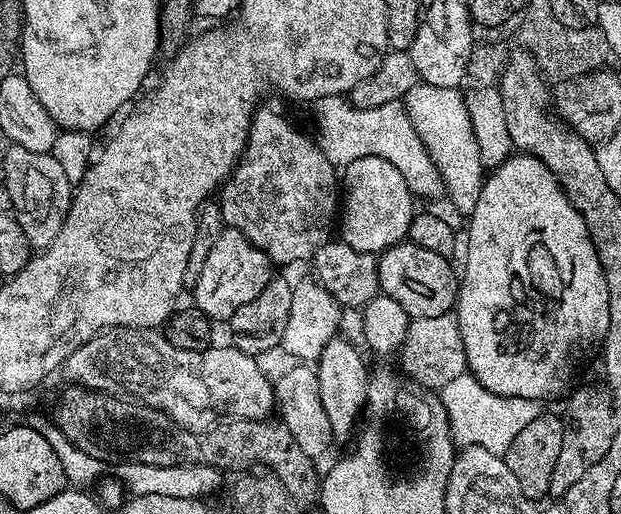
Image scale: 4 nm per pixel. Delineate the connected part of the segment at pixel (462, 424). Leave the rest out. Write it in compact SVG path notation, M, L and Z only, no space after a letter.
M465 374L446 382L438 389L438 395L452 431L452 443L460 448L482 446L490 454L503 456L510 450L510 442L529 422L534 422L542 414L541 401L530 398L510 398L486 390L471 374Z

